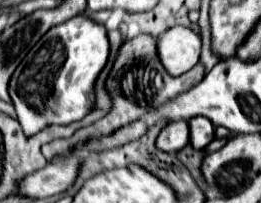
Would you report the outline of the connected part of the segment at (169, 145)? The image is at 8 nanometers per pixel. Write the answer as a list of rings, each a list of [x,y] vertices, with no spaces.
[[[171,121],[157,135],[157,149],[165,153],[177,153],[189,143],[189,125],[187,121]]]

